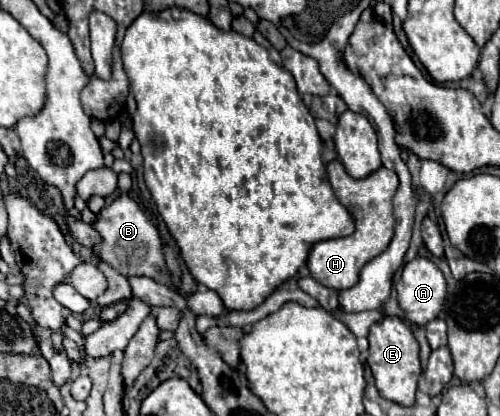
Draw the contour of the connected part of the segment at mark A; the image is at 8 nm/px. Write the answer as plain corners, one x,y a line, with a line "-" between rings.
416,257
404,265
396,291
406,319
414,325
426,325
442,311
446,281
434,261
428,257

